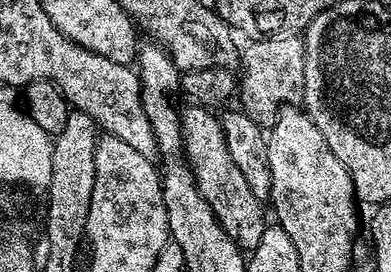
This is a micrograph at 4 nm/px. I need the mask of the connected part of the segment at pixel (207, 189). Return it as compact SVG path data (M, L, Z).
M188 105L188 108L183 108L180 117L180 132L183 135L182 154L188 164L188 168L192 171L192 176L196 178L196 184L202 193L202 197L206 197L210 209L216 214L216 220L222 225L224 232L236 242L236 246L241 251L251 253L262 241L262 233L266 226L264 207L262 202L250 193L250 188L246 185L241 170L238 169L237 165L234 165L230 149L226 145L223 124L217 116L215 119L212 115L214 115L213 112L206 106Z

